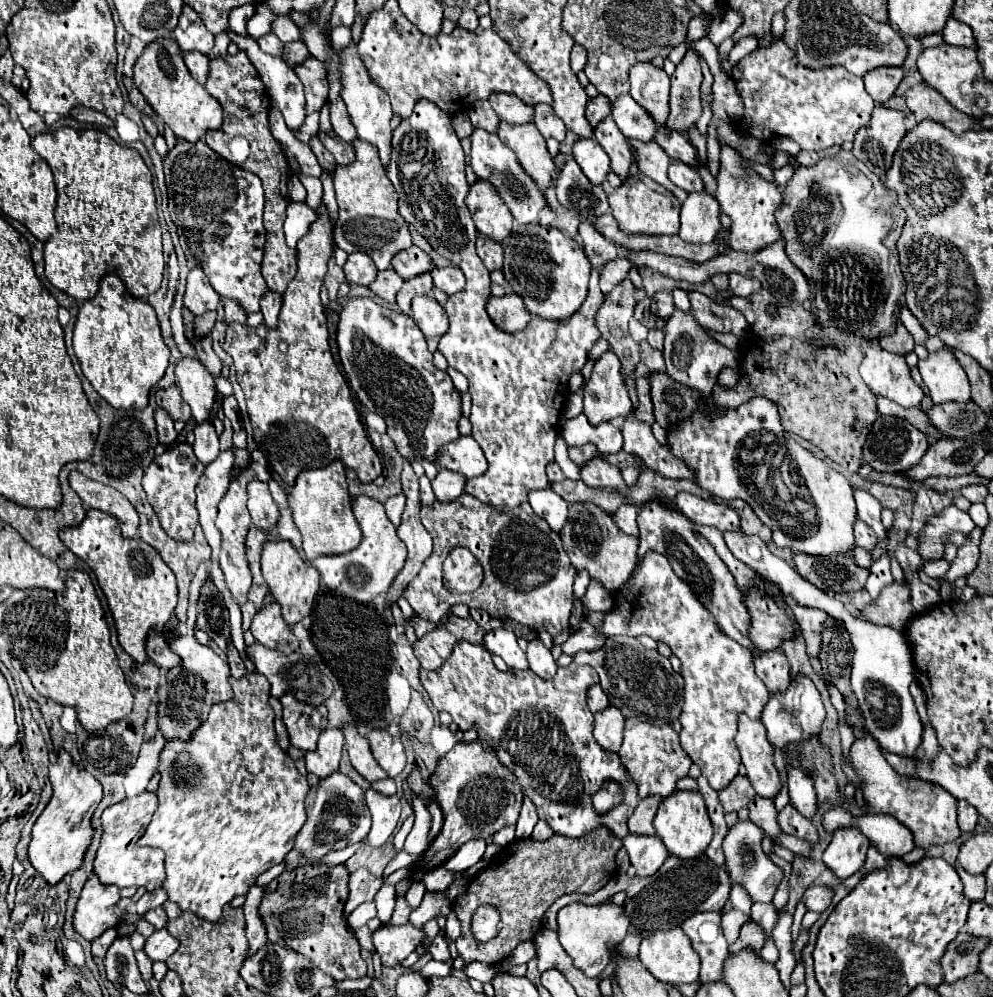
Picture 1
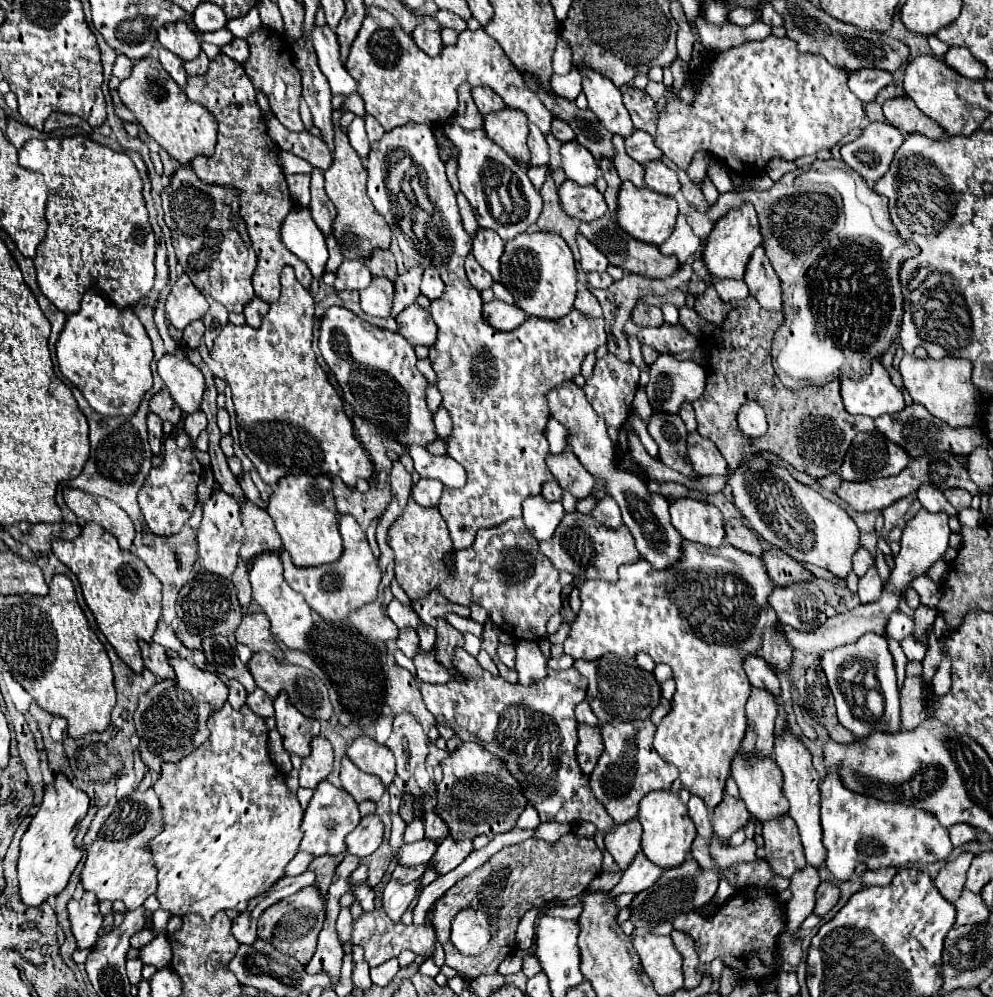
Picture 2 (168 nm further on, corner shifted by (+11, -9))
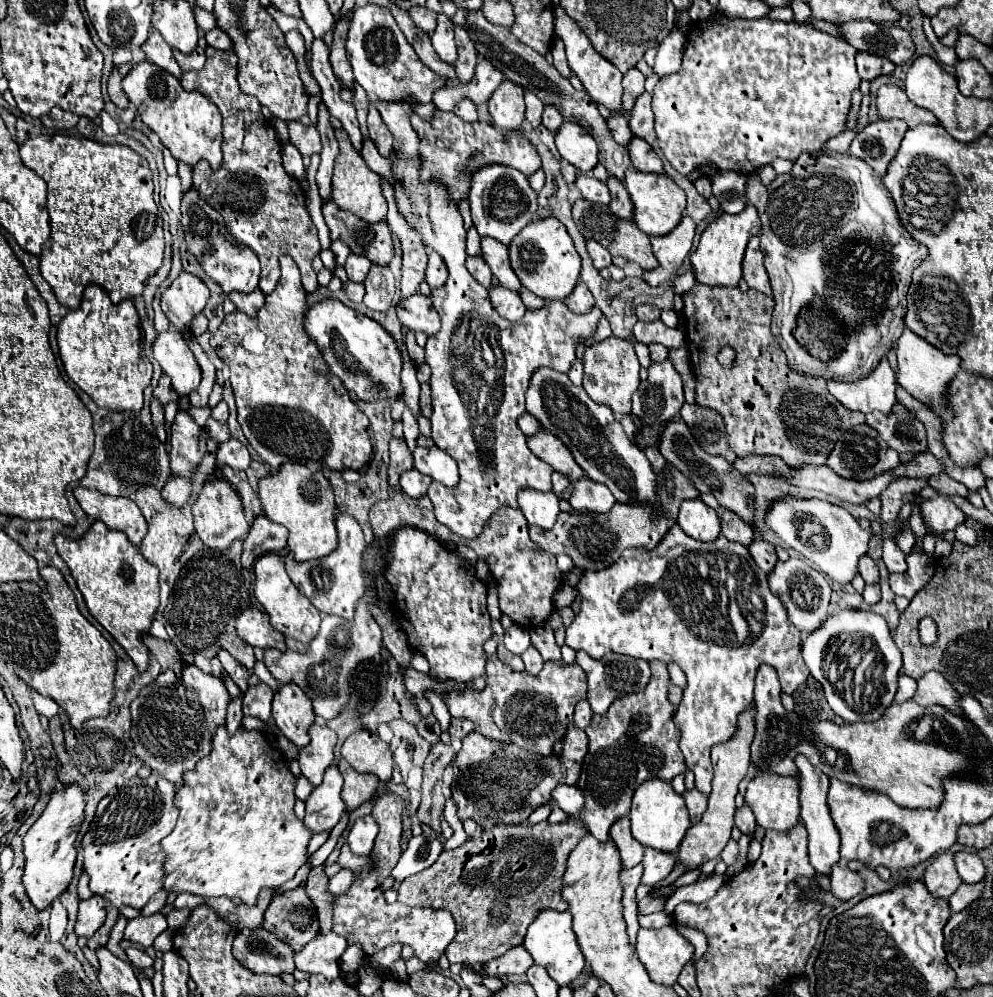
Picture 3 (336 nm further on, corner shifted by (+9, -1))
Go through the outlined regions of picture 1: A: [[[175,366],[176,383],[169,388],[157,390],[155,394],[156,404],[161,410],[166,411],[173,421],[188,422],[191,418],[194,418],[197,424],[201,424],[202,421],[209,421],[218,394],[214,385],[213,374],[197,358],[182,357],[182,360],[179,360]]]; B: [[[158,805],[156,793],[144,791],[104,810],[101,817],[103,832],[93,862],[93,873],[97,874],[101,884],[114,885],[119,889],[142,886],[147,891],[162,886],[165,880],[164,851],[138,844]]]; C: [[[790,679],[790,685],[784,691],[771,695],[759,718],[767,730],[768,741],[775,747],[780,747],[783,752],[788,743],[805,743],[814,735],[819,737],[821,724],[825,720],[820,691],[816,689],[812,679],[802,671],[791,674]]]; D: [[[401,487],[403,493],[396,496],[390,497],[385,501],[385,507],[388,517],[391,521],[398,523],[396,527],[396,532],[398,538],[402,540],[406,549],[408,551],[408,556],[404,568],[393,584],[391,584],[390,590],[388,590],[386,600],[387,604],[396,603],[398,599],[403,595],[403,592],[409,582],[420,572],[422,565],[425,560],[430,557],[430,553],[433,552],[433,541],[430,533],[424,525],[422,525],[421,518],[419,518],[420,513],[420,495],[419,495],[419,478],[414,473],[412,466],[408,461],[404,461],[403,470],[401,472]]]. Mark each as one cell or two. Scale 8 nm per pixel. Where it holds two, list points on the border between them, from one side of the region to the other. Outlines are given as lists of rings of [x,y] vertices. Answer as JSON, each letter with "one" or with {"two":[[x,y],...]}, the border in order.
{"A":{"two":[[174,385],[177,387],[181,399],[189,407],[191,417]]},"B":"one","C":"one","D":{"two":[[403,492],[405,508],[401,513],[400,520],[397,522]]}}

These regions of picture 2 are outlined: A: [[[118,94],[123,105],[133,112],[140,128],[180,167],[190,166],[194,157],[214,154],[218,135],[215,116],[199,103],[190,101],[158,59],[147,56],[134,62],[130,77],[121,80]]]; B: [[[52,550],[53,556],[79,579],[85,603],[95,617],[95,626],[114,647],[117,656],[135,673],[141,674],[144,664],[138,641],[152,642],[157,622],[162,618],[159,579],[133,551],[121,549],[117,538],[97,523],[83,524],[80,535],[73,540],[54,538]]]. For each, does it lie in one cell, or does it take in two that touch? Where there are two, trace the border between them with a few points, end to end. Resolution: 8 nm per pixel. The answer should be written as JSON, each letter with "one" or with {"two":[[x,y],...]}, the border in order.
{"A":"one","B":"one"}

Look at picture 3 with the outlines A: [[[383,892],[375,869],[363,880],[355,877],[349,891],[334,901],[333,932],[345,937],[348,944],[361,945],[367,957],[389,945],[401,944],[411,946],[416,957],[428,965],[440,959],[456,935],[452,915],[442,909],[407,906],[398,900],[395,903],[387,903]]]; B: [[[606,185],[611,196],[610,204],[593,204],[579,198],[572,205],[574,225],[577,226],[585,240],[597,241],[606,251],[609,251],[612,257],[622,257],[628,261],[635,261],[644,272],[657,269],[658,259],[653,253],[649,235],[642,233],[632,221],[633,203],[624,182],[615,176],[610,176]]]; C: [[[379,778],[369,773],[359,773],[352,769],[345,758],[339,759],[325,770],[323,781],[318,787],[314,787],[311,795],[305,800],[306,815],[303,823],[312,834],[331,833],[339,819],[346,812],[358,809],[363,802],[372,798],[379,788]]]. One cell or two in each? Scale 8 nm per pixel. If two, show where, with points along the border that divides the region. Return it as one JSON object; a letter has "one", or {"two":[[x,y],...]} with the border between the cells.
{"A":"one","B":{"two":[[609,204],[608,207],[617,216],[631,220]]},"C":{"two":[[335,763],[343,778],[341,795],[346,809]]}}

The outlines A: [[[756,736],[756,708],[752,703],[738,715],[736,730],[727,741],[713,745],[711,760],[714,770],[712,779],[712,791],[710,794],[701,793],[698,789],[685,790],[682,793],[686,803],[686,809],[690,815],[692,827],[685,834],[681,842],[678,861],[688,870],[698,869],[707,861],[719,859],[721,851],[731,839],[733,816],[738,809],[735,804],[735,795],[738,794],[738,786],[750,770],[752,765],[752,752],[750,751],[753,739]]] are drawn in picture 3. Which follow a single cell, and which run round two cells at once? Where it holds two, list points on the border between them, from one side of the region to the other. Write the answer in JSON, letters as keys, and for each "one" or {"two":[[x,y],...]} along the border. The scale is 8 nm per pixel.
{"A":{"two":[[708,794],[707,806],[702,813],[702,817],[692,825]]}}

